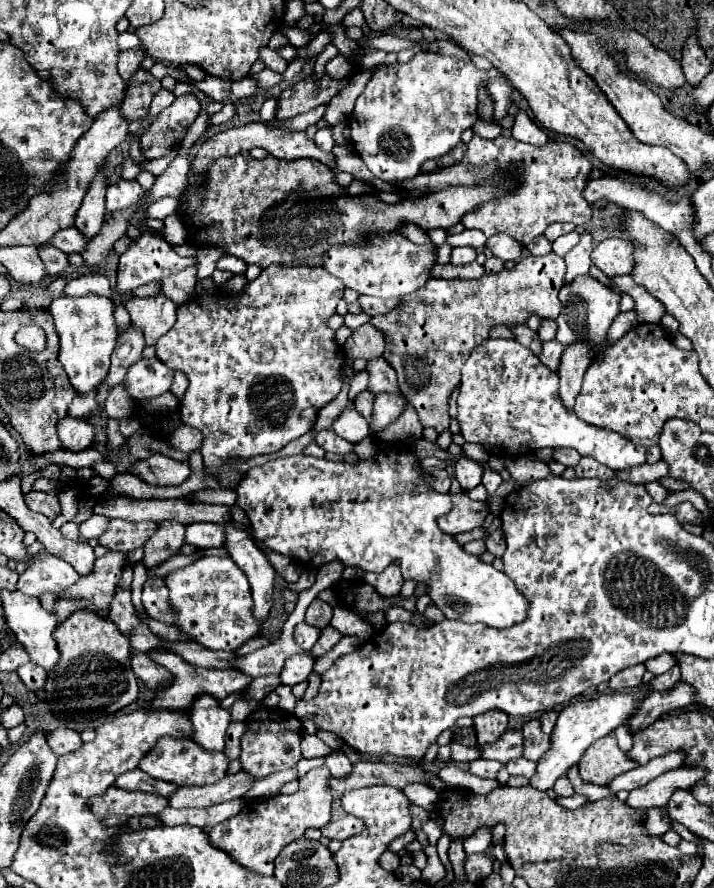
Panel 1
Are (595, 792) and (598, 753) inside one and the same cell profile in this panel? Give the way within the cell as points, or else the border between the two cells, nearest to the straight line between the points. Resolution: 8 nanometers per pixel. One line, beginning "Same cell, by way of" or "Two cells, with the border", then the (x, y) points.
Two cells, with the border (577, 766), (580, 777), (586, 783), (593, 783), (599, 786), (606, 786)

